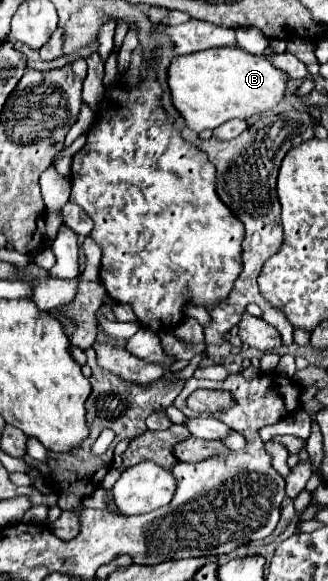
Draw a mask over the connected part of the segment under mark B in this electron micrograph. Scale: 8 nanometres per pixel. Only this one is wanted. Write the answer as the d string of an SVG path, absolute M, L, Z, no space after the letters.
M207 49L189 55L177 55L167 67L167 85L171 91L171 103L185 119L185 125L193 131L215 129L229 119L249 119L251 115L271 111L285 95L287 73L275 69L267 59L245 53L243 49Z

